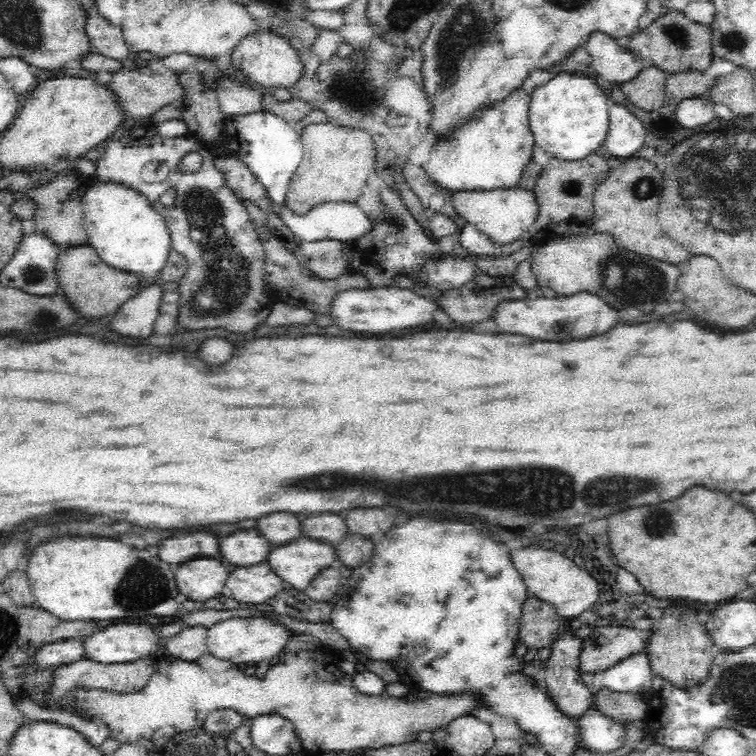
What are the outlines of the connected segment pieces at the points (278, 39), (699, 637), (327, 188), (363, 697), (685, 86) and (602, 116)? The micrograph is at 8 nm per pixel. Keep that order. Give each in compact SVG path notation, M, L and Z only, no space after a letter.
M260 29L256 30L254 34L244 36L238 42L238 46L234 46L231 64L245 76L247 82L261 84L270 93L278 88L290 89L302 78L304 68L297 51L284 37L278 36L270 30Z
M670 606L668 610L664 610L662 618L656 622L654 630L652 630L652 638L646 640L646 654L649 658L650 668L654 675L660 675L664 680L673 683L679 688L691 688L702 683L707 675L710 674L714 656L719 653L719 647L711 638L703 624L696 620L696 612L688 606Z
M332 122L311 123L300 135L304 156L292 176L285 205L299 215L308 214L323 202L357 202L376 166L376 146L363 130L343 127Z
M318 648L318 652L316 652L316 658L312 658L308 652L300 652L300 654L288 653L288 656L286 656L286 653L284 653L284 656L280 655L280 662L278 662L274 668L268 668L268 672L265 672L264 678L248 678L248 676L244 676L244 672L238 672L238 666L234 663L216 658L208 652L200 656L198 661L183 661L179 658L166 655L162 660L155 663L154 672L142 690L134 691L130 694L120 694L119 692L116 694L115 692L106 692L105 690L86 690L85 687L75 687L74 690L70 690L70 694L66 694L66 696L62 698L62 702L54 704L52 704L50 701L51 688L53 686L53 672L57 670L58 666L56 666L56 668L50 666L47 667L46 670L33 670L33 668L31 668L31 661L29 660L25 664L16 667L15 672L16 675L22 679L21 696L29 696L32 702L44 708L60 708L63 710L68 710L73 714L78 713L78 716L82 716L83 718L88 717L89 720L100 718L104 724L107 724L110 730L110 737L116 738L116 740L118 740L121 745L138 743L144 746L146 752L148 753L160 753L160 750L162 750L163 746L168 741L172 740L172 738L174 738L174 736L176 736L178 733L186 732L188 730L192 730L192 728L202 726L204 719L208 716L209 712L214 712L214 710L220 709L235 710L236 712L240 713L240 715L244 715L245 717L251 719L256 718L258 715L264 714L282 715L284 718L287 718L292 723L292 725L294 725L294 734L296 737L298 737L298 740L302 742L303 748L307 751L310 751L311 754L314 754L315 752L326 751L346 752L348 750L354 751L355 749L378 749L386 745L394 746L416 741L418 740L419 732L432 732L434 728L445 728L450 721L453 721L455 718L470 715L476 706L480 706L480 702L478 702L474 696L470 696L469 692L464 692L464 694L460 692L460 694L456 694L456 696L436 696L436 694L432 692L432 696L430 696L430 698L426 698L426 700L420 700L420 702L418 702L418 700L414 700L414 702L404 702L404 700L398 700L398 697L389 696L389 698L383 698L380 695L370 696L368 694L362 694L361 691L358 690L356 686L354 686L351 675L344 673L342 670L338 670L338 666L336 666L336 656L334 656L334 658L330 658L330 662L326 662L326 658L328 658L328 652L326 652L326 648Z
M698 70L668 74L665 82L665 97L672 97L672 100L677 105L684 98L707 95L716 81L716 79L704 77L702 71Z
M558 74L550 82L533 88L529 104L529 127L538 148L550 152L553 158L563 161L582 160L602 146L609 127L610 101L607 94L598 88L596 80L578 76L578 74Z

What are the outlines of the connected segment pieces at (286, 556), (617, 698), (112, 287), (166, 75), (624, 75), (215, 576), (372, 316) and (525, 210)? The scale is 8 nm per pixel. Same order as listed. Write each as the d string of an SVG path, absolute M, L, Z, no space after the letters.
M298 538L288 546L274 548L265 562L284 582L305 591L321 570L338 565L334 558L337 556L332 545Z
M602 688L596 696L597 701L593 701L594 709L612 720L619 722L629 719L639 723L646 716L648 703L642 700L641 693L618 693Z
M90 245L61 248L55 271L66 302L70 300L74 312L86 318L114 314L140 290L138 275L108 266Z
M152 58L148 65L142 68L113 72L109 89L120 98L125 116L134 119L152 116L167 104L172 102L178 104L185 97L185 87L181 85L179 76L174 71L168 70L159 58Z
M600 30L588 38L585 44L590 55L590 65L606 82L612 84L625 83L636 78L644 67L640 55L620 47L615 39Z
M198 558L175 566L175 583L188 600L206 602L221 593L229 572L215 558Z
M394 285L378 289L351 288L334 297L329 316L342 330L382 334L398 328L412 328L424 324L432 320L432 312L436 312L436 308L438 306L432 300L422 298L407 288L398 288Z
M499 187L494 190L472 190L458 191L450 197L456 213L466 219L466 222L472 223L476 228L486 236L489 236L494 244L510 244L514 240L522 238L524 233L534 224L538 216L537 198L533 191L522 190L521 187Z

